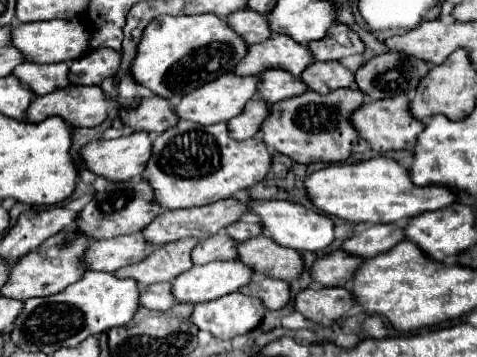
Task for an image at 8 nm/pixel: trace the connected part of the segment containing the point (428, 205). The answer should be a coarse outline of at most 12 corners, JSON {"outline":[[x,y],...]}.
{"outline":[[391,158],[335,164],[305,178],[317,210],[405,227],[455,202],[415,186]]}

